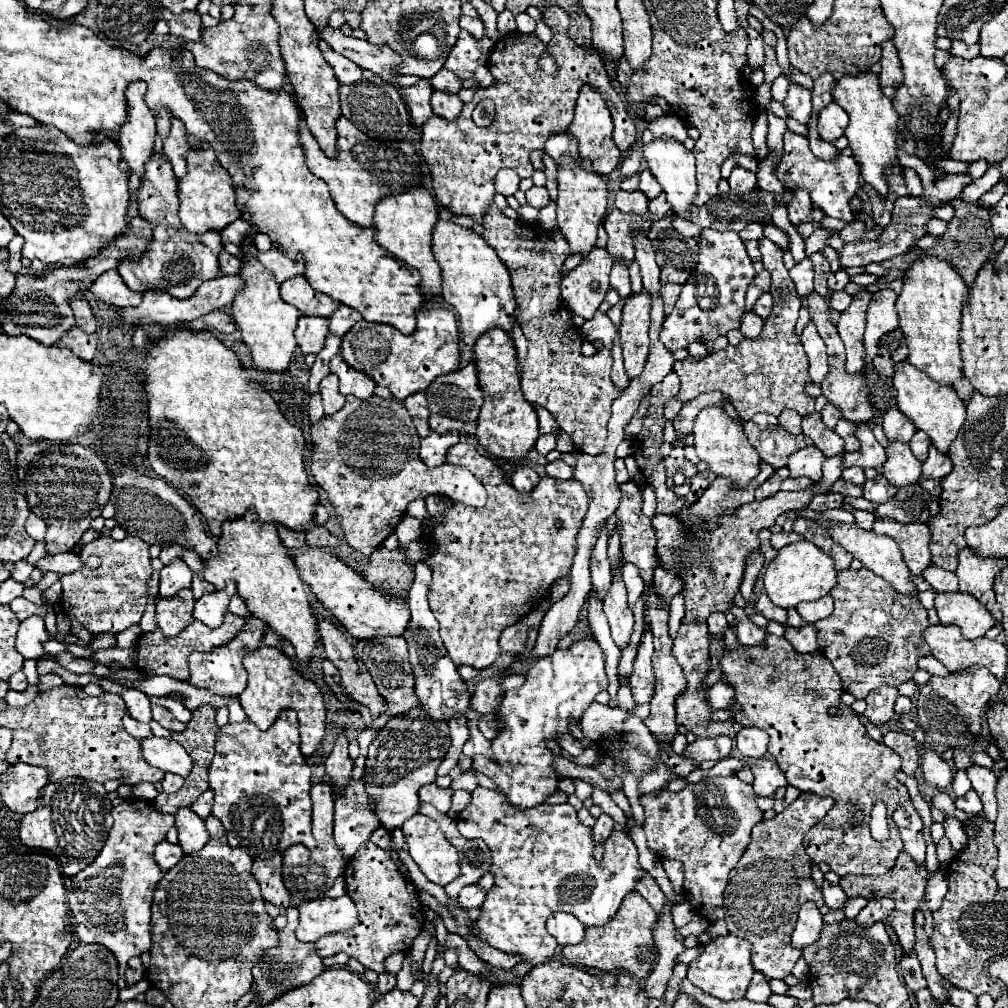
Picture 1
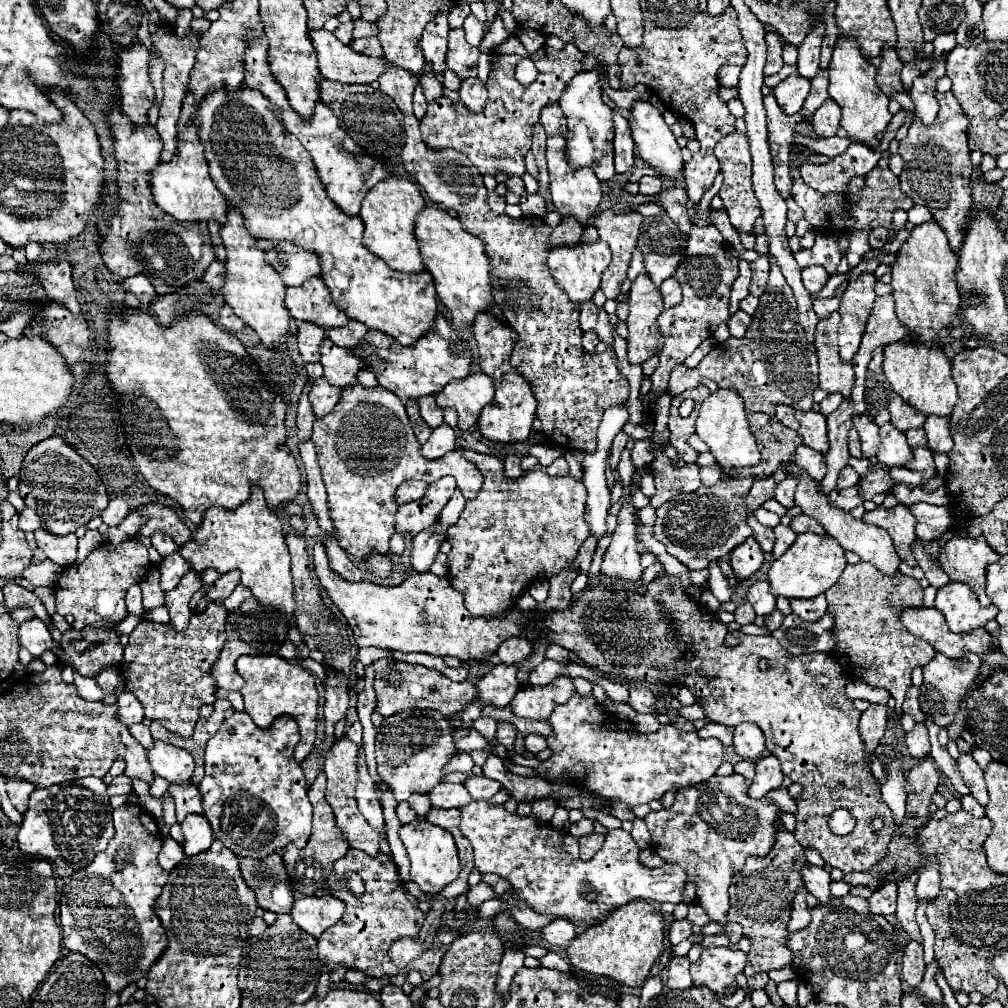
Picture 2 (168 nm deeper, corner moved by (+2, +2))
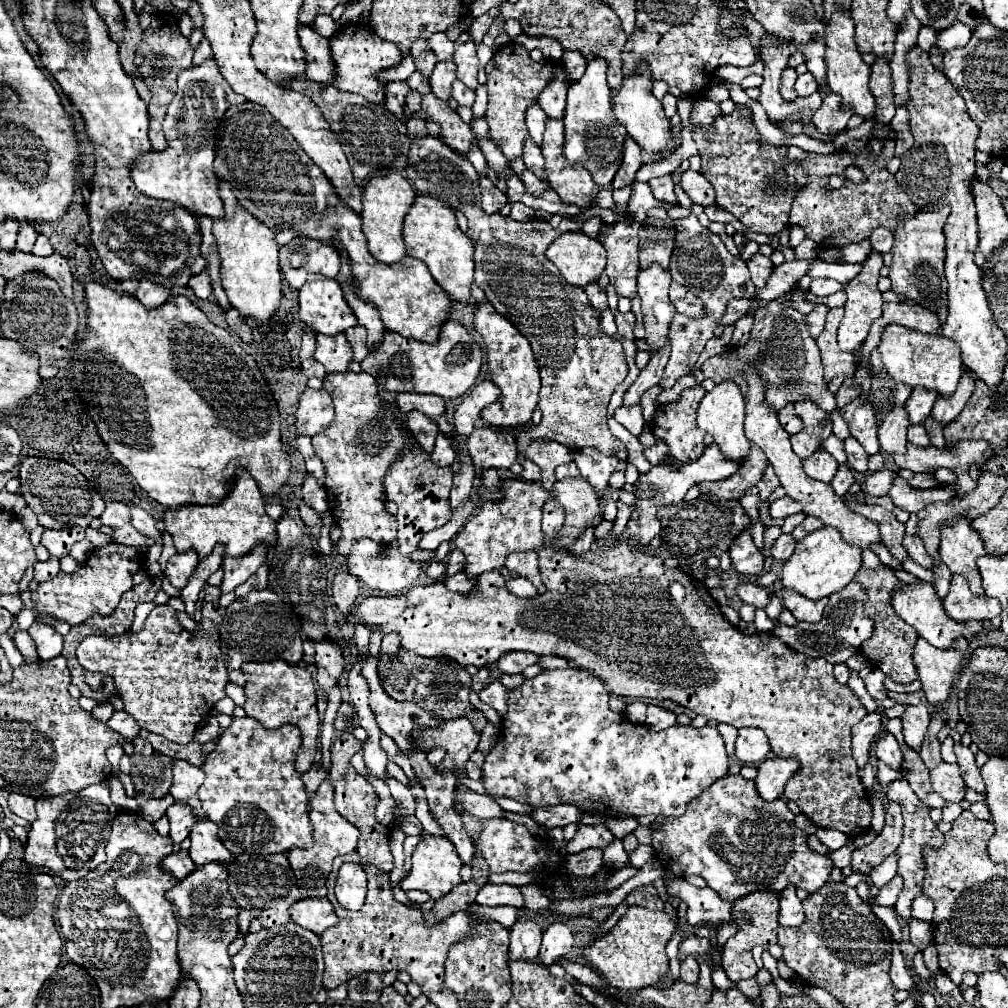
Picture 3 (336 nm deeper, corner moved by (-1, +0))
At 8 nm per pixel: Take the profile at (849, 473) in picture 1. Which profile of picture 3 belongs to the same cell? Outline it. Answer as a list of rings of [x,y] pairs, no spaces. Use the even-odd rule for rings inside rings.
[[[839,465],[837,475],[835,475],[833,481],[831,481],[831,487],[833,487],[835,495],[843,497],[843,495],[849,491],[849,487],[851,487],[853,483],[855,483],[855,477],[853,477],[851,467],[847,467],[847,465]]]

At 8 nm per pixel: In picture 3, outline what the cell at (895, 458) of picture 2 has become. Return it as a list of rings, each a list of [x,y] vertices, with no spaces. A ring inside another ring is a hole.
[[[893,407],[879,427],[879,443],[887,453],[903,453],[907,445],[907,411],[905,407]]]

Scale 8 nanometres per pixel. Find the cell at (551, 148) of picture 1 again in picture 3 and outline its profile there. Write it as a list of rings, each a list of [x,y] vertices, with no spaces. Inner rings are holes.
[[[559,69],[555,73],[555,77],[549,81],[549,85],[543,89],[539,99],[537,99],[541,109],[547,113],[547,117],[553,117],[553,119],[561,119],[563,117],[567,89],[569,89],[569,83],[565,79],[565,73]]]

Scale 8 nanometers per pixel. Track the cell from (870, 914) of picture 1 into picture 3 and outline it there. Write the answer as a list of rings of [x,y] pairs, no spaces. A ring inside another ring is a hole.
[[[895,875],[881,891],[879,891],[879,895],[877,895],[877,903],[879,905],[883,905],[883,907],[893,907],[895,905],[895,899],[897,899],[897,895],[899,895],[899,891],[903,889],[903,879],[899,877],[899,875]]]

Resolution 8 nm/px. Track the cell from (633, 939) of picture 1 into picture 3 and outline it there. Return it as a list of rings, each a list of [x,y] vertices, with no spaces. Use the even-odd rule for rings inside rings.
[[[631,905],[619,923],[591,947],[583,949],[583,957],[609,981],[609,985],[627,991],[639,991],[657,985],[669,971],[669,957],[665,945],[675,933],[675,923],[665,911],[651,911]]]

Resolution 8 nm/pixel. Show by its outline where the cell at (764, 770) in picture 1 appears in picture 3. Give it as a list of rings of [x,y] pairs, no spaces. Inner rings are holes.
[[[769,757],[759,765],[759,775],[755,779],[757,791],[763,799],[775,801],[783,795],[785,783],[799,771],[797,757]]]

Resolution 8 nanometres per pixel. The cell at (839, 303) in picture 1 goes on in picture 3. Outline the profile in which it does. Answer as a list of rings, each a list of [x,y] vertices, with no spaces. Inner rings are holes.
[[[817,305],[809,315],[807,315],[807,329],[811,333],[813,339],[819,337],[819,333],[823,331],[823,323],[825,323],[825,315],[827,315],[827,307],[825,305]]]

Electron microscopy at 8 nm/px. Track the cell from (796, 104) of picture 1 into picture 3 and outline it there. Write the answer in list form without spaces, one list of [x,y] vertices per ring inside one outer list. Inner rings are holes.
[[[785,67],[783,69],[783,75],[781,75],[781,83],[779,83],[779,91],[781,91],[783,99],[795,99],[797,97],[795,95],[795,89],[793,89],[795,79],[797,79],[795,69],[793,67]]]

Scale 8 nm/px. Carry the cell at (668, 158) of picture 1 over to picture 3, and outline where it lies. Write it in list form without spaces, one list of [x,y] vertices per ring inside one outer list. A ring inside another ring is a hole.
[[[641,63],[629,77],[623,79],[621,87],[611,95],[611,107],[615,117],[625,123],[627,133],[639,143],[639,147],[647,153],[661,153],[665,155],[669,149],[669,137],[671,137],[671,129],[669,129],[669,119],[663,113],[661,101],[655,99],[653,91],[651,91],[651,75],[649,75],[649,65]]]

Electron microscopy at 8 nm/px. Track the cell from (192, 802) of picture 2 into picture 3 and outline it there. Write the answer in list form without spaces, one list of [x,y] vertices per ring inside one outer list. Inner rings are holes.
[[[175,803],[173,807],[167,809],[167,817],[169,817],[169,823],[171,823],[169,837],[175,843],[181,843],[183,839],[187,839],[191,827],[195,823],[195,817],[191,815],[191,807],[183,807],[183,805]]]

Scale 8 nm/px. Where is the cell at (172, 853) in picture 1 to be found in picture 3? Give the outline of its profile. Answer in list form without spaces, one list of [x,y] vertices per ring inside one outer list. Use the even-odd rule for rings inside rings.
[[[179,851],[179,853],[169,855],[169,857],[163,861],[163,865],[165,865],[167,871],[171,871],[171,875],[175,875],[179,881],[185,879],[189,873],[193,873],[193,871],[197,869],[187,851]]]

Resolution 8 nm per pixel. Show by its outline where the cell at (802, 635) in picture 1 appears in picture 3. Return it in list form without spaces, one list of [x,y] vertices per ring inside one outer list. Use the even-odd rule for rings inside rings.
[[[851,581],[845,589],[829,595],[829,603],[819,623],[797,623],[795,627],[777,625],[773,629],[773,635],[779,637],[783,643],[791,645],[791,649],[809,657],[823,657],[829,663],[845,663],[853,653],[859,651],[861,643],[871,639],[873,635],[873,619],[863,609],[865,601],[867,591],[863,589],[863,585],[859,581]]]

